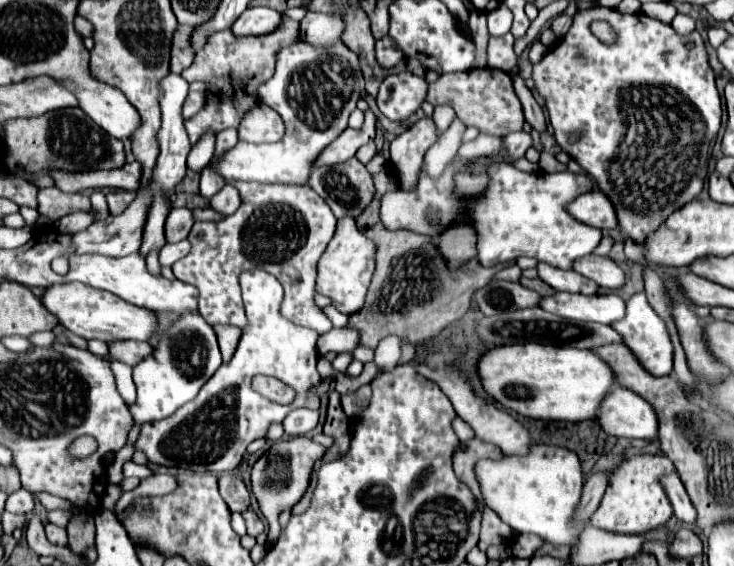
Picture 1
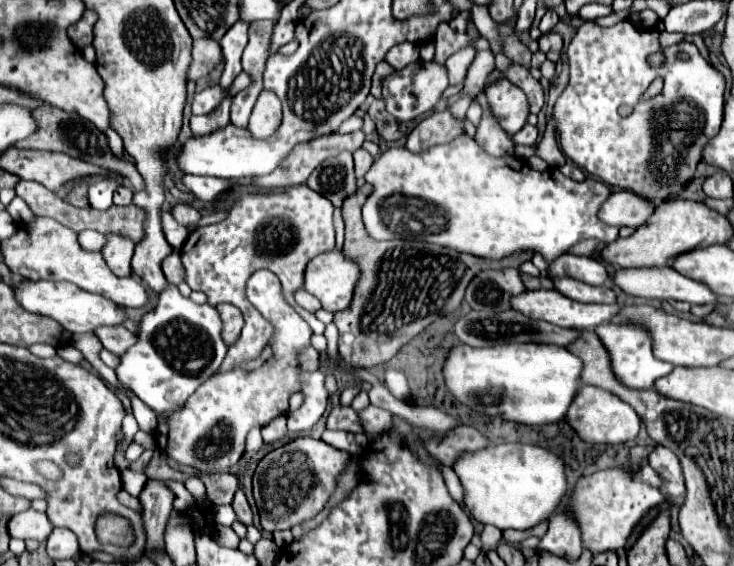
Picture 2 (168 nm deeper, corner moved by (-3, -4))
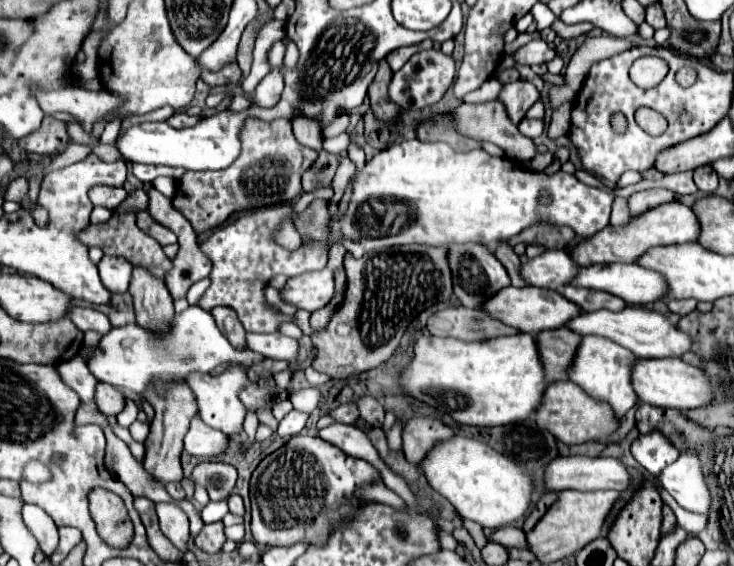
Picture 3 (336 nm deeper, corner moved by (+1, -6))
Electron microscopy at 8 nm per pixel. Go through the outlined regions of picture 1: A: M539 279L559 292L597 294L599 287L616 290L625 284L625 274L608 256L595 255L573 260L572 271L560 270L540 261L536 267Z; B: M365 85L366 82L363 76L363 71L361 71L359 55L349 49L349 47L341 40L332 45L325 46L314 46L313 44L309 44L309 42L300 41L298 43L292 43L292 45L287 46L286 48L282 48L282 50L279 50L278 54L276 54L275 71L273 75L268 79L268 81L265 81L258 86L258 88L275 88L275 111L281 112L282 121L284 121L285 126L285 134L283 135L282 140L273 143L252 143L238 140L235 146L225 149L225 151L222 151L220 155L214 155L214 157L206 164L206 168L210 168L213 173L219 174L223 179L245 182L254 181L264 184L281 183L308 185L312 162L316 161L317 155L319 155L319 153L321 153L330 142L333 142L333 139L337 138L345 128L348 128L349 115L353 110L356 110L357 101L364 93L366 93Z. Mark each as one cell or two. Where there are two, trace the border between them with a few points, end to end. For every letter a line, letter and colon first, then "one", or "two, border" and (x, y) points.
A: two, border (572, 271), (577, 271), (592, 279), (599, 286)
B: one

